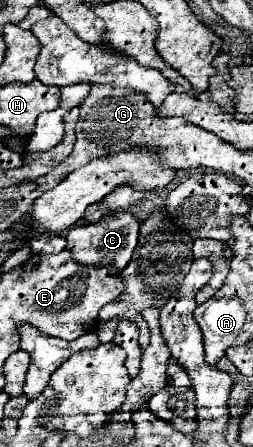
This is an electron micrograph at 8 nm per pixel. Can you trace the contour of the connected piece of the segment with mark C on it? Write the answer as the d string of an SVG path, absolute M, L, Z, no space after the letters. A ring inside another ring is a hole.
M130 211L112 213L112 215L106 215L98 223L72 227L66 237L68 249L84 265L112 265L112 271L122 271L128 265L132 251L138 243L138 229L140 229L140 223ZM88 247L92 247L92 249L88 249Z

